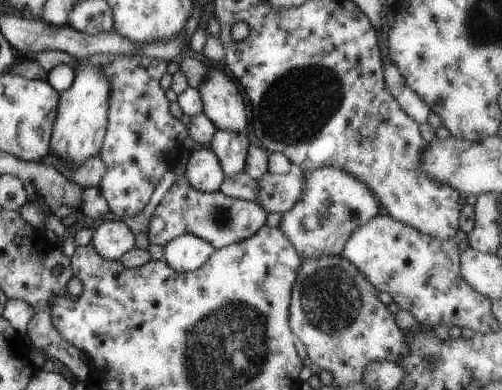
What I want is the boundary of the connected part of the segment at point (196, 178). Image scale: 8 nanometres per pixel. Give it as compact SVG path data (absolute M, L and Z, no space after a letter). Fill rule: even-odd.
M208 146L193 148L184 175L191 188L206 193L218 191L223 180L217 155Z

